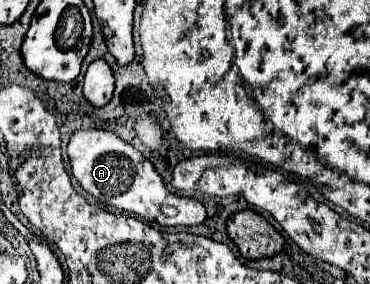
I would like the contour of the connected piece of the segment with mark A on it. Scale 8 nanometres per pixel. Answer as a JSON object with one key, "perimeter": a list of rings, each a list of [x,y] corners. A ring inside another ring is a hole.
{"perimeter":[[[79,129],[71,137],[67,153],[71,159],[73,177],[105,207],[115,207],[161,227],[197,227],[207,219],[207,211],[197,199],[169,193],[155,167],[133,145],[121,141],[115,133],[103,129]]]}

